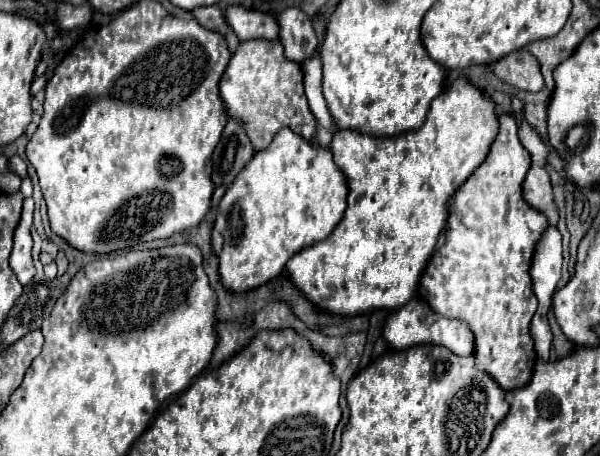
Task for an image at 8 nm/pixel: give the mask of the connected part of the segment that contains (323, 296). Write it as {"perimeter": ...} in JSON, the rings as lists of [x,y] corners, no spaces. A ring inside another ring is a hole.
{"perimeter":[[[457,79],[431,103],[431,111],[421,129],[407,131],[391,139],[371,139],[359,131],[337,131],[331,141],[335,165],[347,177],[347,209],[333,233],[295,253],[287,261],[287,271],[295,287],[319,309],[331,315],[357,315],[373,309],[399,309],[413,299],[423,267],[431,257],[441,229],[447,223],[447,203],[469,175],[485,161],[497,135],[499,121],[495,105],[467,79]]]}

